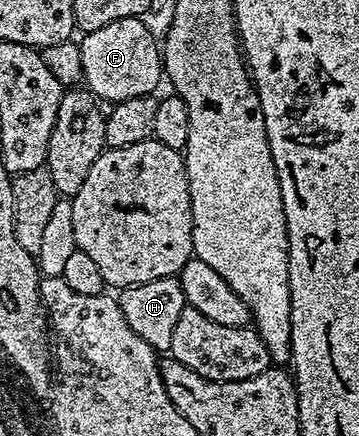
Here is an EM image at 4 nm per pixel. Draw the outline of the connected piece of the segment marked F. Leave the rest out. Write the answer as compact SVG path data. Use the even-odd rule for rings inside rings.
M141 17L115 19L115 23L107 23L107 27L99 27L99 31L80 38L84 84L102 102L148 97L158 92L161 81L163 85L163 53L158 38L157 41L153 38L152 31L143 22Z

